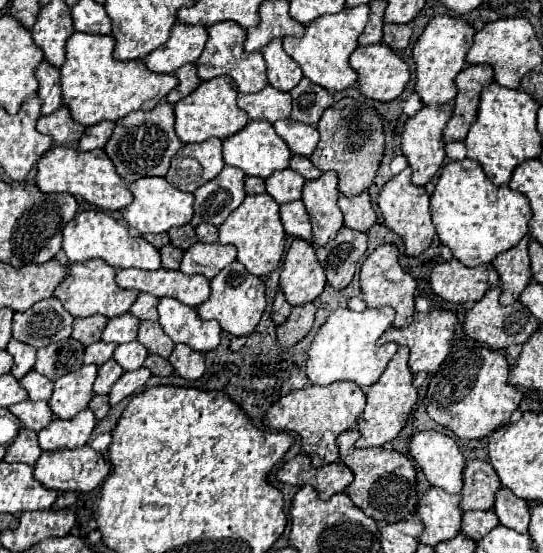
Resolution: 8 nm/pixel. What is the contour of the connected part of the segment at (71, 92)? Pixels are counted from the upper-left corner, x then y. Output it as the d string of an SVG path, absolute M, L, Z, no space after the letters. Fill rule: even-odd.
M73 32L67 40L65 64L61 66L63 104L75 122L93 126L101 120L119 120L133 110L151 110L169 90L177 86L173 74L153 74L141 60L121 62L113 58L115 40L111 36Z

